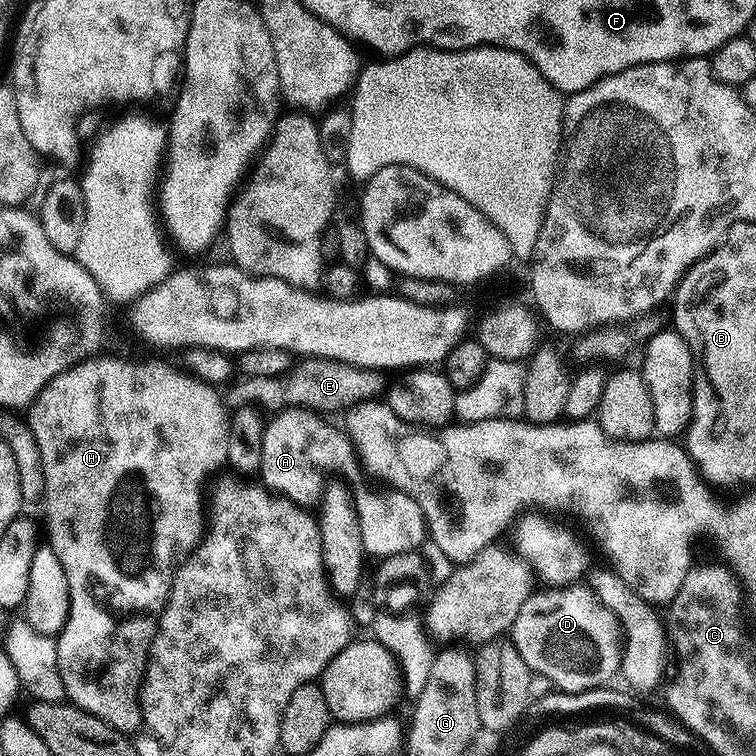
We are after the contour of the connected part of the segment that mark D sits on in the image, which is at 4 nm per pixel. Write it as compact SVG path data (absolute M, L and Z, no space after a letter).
M548 586L533 591L522 610L518 610L518 618L514 618L510 639L529 670L546 675L562 692L599 688L620 672L620 621L587 586Z

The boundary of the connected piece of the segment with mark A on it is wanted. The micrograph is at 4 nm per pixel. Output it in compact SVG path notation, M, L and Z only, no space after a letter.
M284 408L271 419L264 425L262 462L258 473L259 483L269 492L285 496L287 500L293 500L301 506L315 505L329 479L328 471L337 468L344 475L352 476L352 498L356 501L356 510L360 514L362 542L369 557L383 558L390 554L413 552L425 543L426 525L418 502L414 502L414 498L410 498L405 492L375 492L368 488L364 481L365 473L347 431L327 424L324 421L327 419L311 408Z

